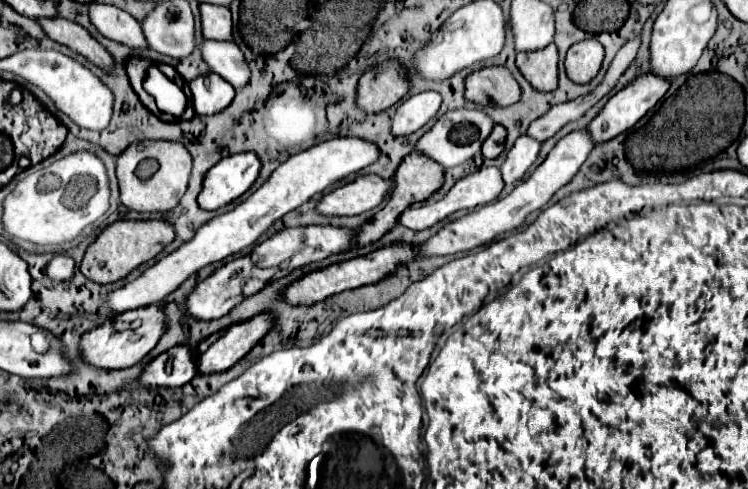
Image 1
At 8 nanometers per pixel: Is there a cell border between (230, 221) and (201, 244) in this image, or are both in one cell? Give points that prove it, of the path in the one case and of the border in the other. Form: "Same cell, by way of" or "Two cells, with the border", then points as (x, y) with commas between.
Same cell, by way of (216, 230)

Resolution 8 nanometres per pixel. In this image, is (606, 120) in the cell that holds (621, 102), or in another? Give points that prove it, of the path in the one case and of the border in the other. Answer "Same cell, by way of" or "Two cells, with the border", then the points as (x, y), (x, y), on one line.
Same cell, by way of (612, 108)

